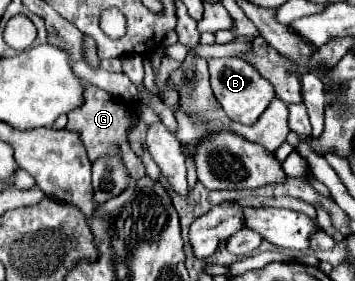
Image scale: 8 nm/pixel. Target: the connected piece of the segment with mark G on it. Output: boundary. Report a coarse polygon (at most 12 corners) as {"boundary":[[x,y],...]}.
{"boundary":[[97,86],[67,114],[91,162],[119,152],[133,180],[145,176],[127,142],[133,108]]}

